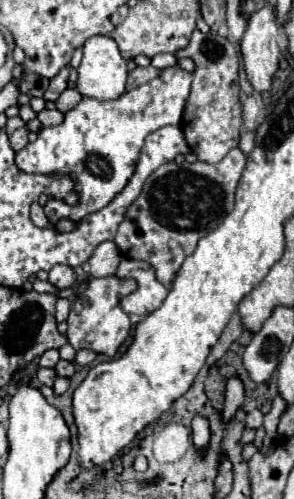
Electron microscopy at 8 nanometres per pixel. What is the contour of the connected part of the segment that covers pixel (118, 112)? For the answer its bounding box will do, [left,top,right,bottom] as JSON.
[16,67,192,225]

